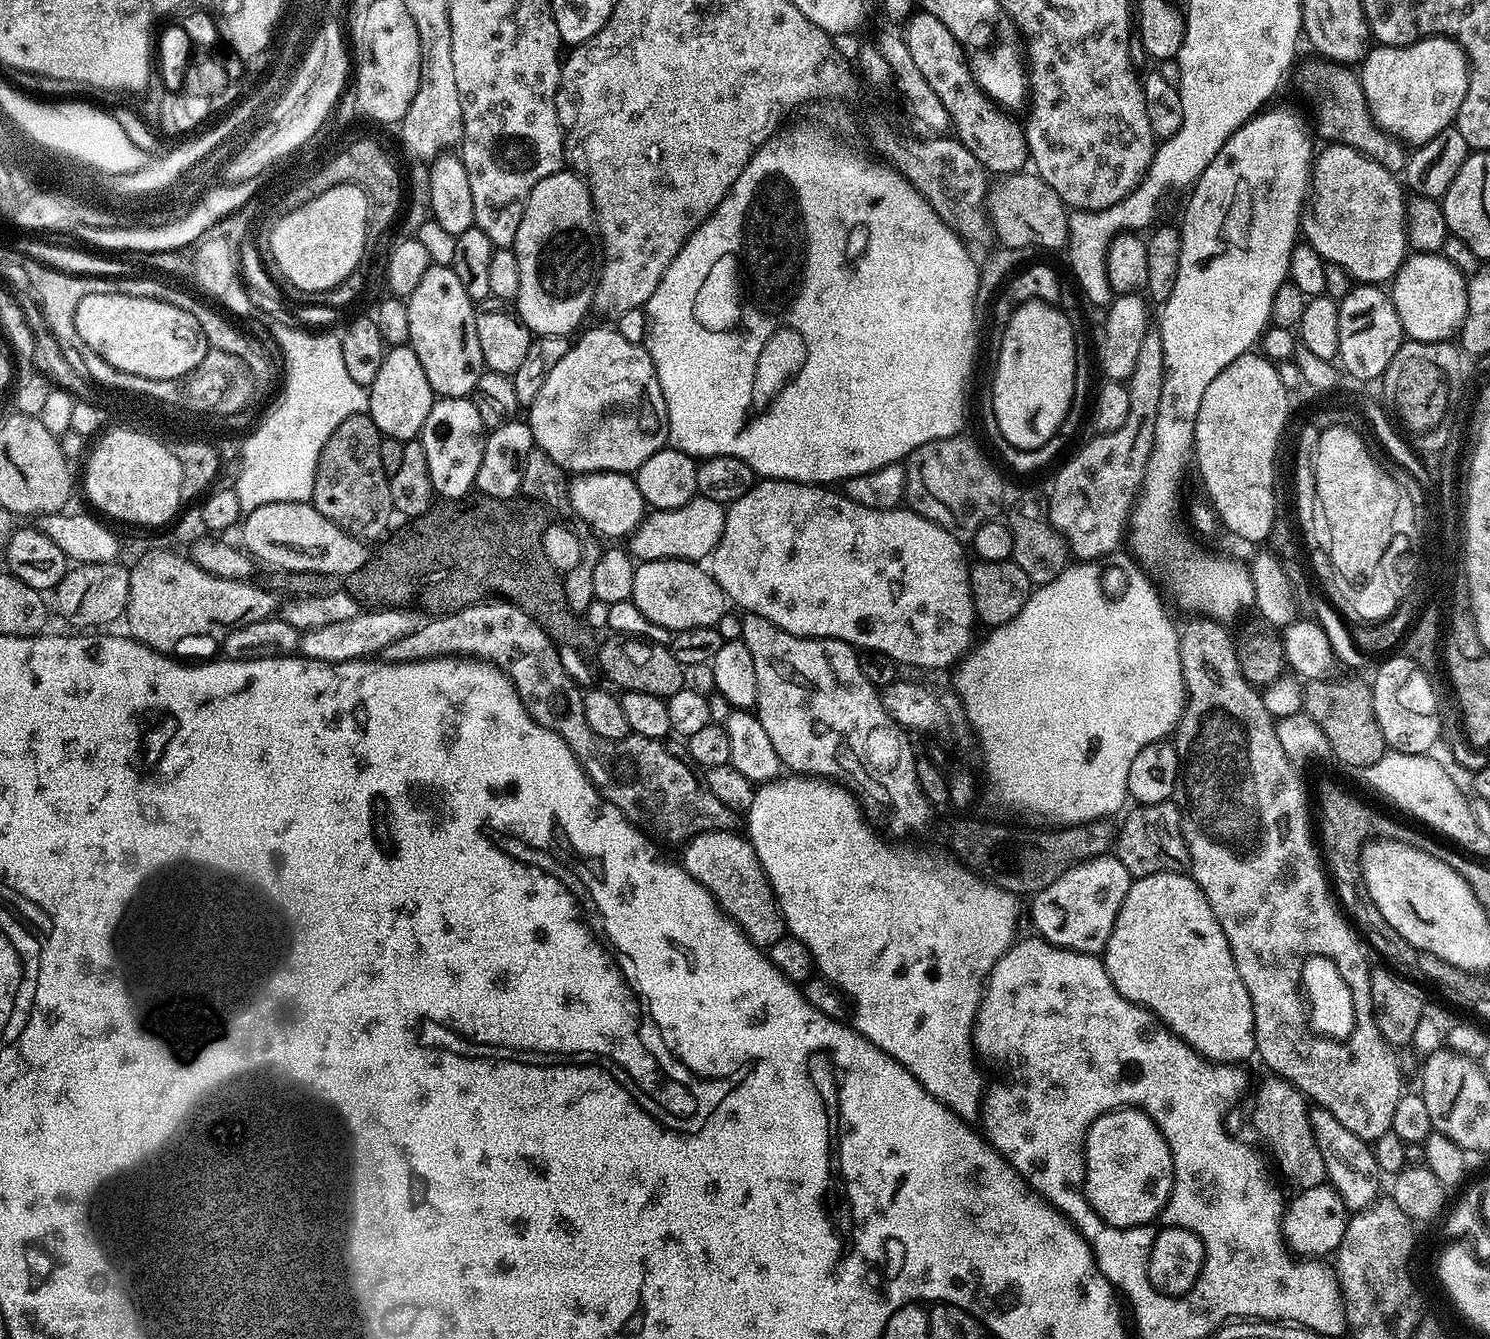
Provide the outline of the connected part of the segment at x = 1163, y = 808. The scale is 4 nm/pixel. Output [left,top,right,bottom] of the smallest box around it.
[1114,803,1190,878]

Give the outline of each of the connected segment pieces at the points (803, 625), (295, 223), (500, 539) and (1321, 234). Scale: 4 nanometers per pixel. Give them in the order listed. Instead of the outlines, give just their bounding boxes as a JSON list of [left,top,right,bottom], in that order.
[[710,478,974,669],[270,185,370,290],[346,494,598,686],[1300,143,1408,285]]

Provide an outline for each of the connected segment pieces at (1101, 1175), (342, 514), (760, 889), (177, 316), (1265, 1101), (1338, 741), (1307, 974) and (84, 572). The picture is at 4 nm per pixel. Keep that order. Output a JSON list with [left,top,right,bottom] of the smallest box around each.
[[1082,1106,1174,1228],[311,414,394,542],[682,830,786,950],[76,293,209,380],[1252,1078,1326,1189],[1303,681,1388,770],[1296,960,1358,1044],[54,562,130,630]]

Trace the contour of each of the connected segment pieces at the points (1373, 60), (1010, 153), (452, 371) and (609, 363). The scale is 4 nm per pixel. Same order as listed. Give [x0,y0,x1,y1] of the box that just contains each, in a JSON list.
[[1358,36,1468,146],[902,10,1030,174],[406,263,486,398],[526,327,668,474]]

